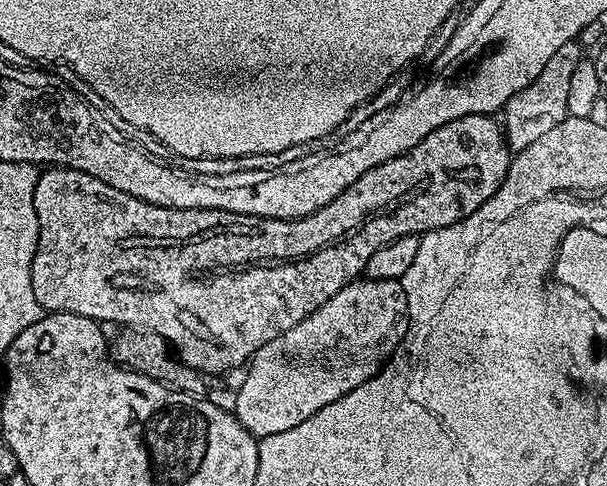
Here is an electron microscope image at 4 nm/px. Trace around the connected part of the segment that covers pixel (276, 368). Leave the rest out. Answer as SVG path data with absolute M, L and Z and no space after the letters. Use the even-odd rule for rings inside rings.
M366 277L354 279L346 287L339 289L339 293L335 293L335 297L331 297L322 307L315 309L315 313L311 313L303 321L299 321L299 325L295 325L295 329L287 329L287 333L279 333L279 337L275 337L275 341L267 341L267 345L263 345L263 349L254 353L247 364L247 370L244 372L244 374L246 373L245 380L242 381L241 388L237 391L235 414L238 421L252 435L257 436L258 440L266 439L271 433L283 433L283 429L295 429L295 425L299 425L299 421L307 421L307 417L311 417L311 413L323 409L323 405L331 405L331 401L339 401L339 397L351 393L351 389L355 389L372 379L378 371L382 370L393 359L393 351L403 341L408 328L407 293L403 293L403 285L398 280L373 280Z

